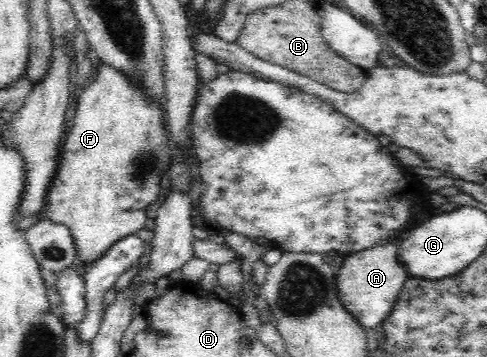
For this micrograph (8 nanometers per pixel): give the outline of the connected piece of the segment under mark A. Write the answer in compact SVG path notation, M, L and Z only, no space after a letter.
M395 237L385 245L373 245L369 249L350 254L344 258L339 270L335 270L341 304L364 328L371 329L382 325L393 311L393 306L409 277L404 265L398 261L397 250L402 239L403 237Z

